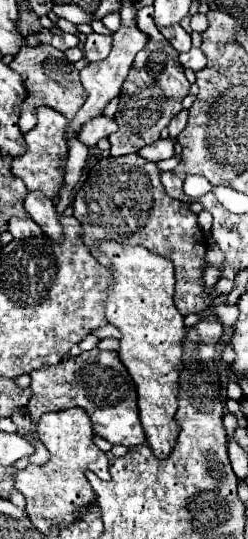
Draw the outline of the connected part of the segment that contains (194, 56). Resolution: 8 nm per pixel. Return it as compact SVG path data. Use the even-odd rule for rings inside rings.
M191 48L189 52L179 54L179 62L181 62L185 68L191 68L193 72L199 72L199 70L205 68L207 58L205 58L205 54L201 52L201 48Z

